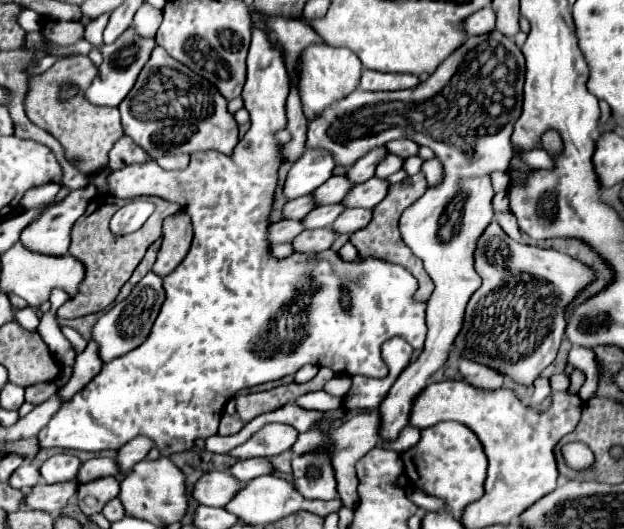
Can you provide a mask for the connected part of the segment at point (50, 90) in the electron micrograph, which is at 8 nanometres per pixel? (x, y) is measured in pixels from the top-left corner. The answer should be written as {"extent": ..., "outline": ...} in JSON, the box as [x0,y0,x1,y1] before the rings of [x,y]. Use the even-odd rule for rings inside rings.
{"extent":[25,56,125,172],"outline":[[[73,56],[59,60],[45,74],[29,80],[29,92],[25,96],[25,114],[33,124],[47,130],[67,148],[67,156],[83,168],[83,172],[99,172],[107,168],[107,152],[125,134],[119,118],[119,110],[113,106],[95,106],[85,98],[85,90],[97,76],[95,64],[87,56]],[[63,86],[75,86],[79,92],[67,100],[59,98]]]}

